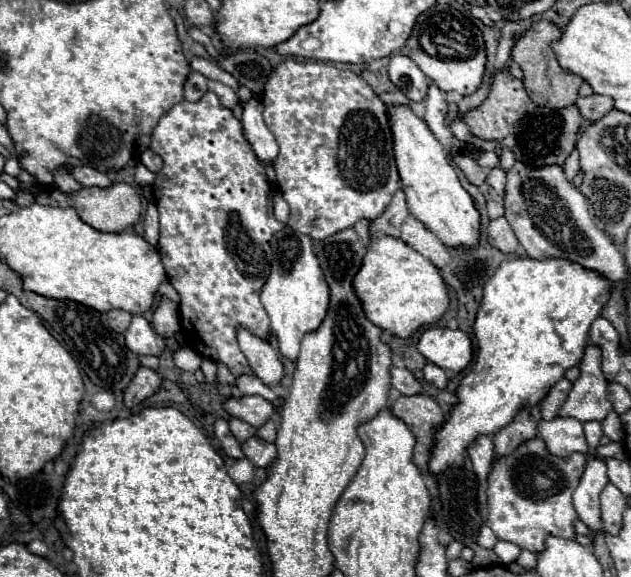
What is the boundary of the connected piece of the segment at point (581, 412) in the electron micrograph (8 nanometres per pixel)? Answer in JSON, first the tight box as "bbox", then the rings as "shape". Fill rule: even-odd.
{"bbox":[559,345,613,423],"shape":[[[591,345],[585,349],[579,369],[581,375],[573,383],[563,407],[559,409],[559,415],[573,417],[581,423],[603,421],[613,407],[607,399],[607,379],[603,377],[601,371],[599,347]]]}

